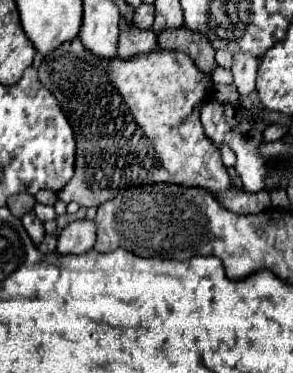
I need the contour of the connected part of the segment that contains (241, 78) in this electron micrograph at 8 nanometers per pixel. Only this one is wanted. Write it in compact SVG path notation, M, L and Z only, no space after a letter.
M234 54L232 76L234 76L234 86L238 88L240 96L248 96L254 92L258 64L260 64L258 58L250 58L250 54Z

